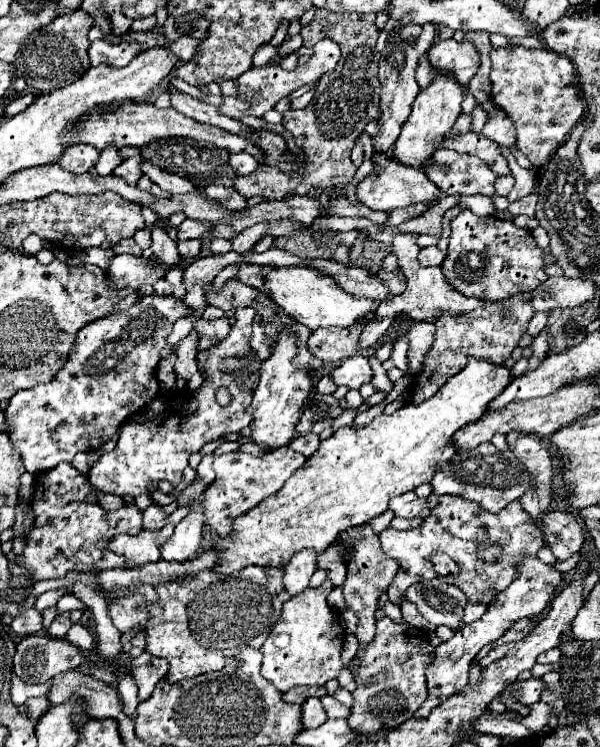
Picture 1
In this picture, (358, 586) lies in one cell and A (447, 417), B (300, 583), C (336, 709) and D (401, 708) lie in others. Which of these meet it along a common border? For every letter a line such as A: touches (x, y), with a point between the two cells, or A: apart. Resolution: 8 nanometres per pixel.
A: touches (351, 527)
B: apart
C: apart
D: touches (372, 635)

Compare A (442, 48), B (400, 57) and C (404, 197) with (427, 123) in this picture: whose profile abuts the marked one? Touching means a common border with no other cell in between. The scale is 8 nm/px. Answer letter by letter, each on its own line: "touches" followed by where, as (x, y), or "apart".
A: touches (459, 82)
B: touches (406, 119)
C: touches (407, 165)

